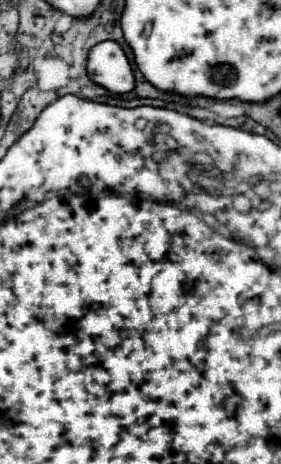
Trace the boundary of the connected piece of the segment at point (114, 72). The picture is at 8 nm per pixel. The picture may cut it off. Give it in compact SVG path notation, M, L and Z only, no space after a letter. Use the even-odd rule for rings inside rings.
M103 41L89 51L87 71L95 83L111 93L127 93L135 87L129 59L115 41Z

